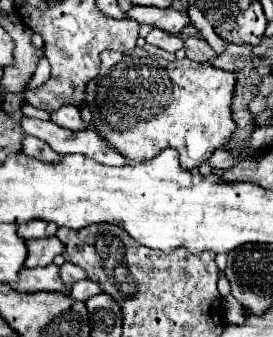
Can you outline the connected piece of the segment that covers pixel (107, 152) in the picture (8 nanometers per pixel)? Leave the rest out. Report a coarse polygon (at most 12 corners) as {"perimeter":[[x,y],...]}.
{"perimeter":[[24,117],[22,129],[58,155],[86,155],[100,165],[132,163],[96,129],[70,131]]}

